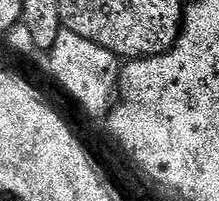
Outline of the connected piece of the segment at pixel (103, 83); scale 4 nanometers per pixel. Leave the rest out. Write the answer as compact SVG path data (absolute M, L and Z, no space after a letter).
M61 29L54 45L47 52L48 67L53 79L80 105L85 115L100 120L111 111L120 84L123 64L119 56L102 49L92 41L67 29Z

